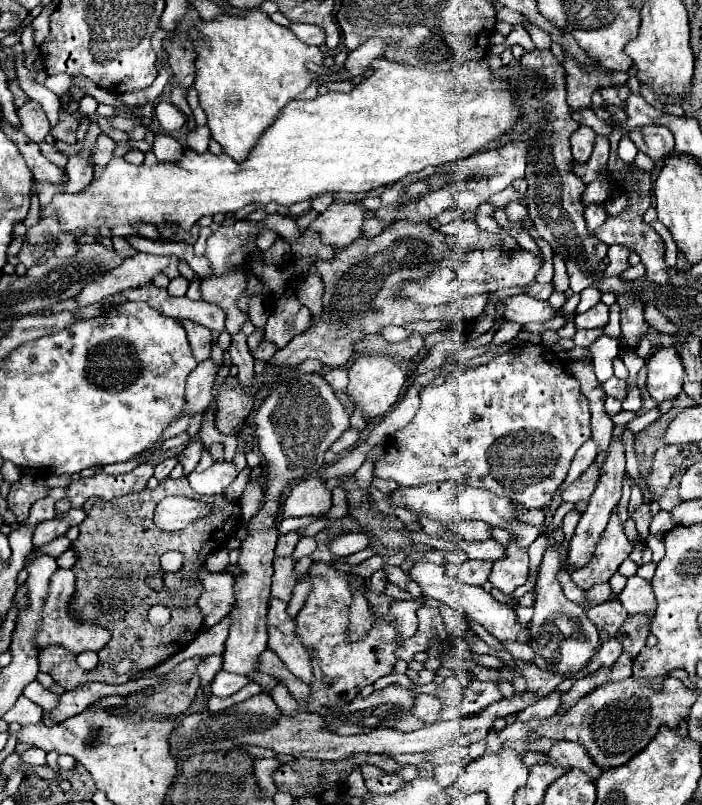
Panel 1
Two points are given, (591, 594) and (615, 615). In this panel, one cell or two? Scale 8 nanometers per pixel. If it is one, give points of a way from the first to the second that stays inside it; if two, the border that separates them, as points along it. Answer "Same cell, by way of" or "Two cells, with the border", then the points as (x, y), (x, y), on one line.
Two cells, with the border (589, 608), (592, 608), (596, 605), (601, 605), (602, 603), (608, 601), (610, 598), (614, 597)

